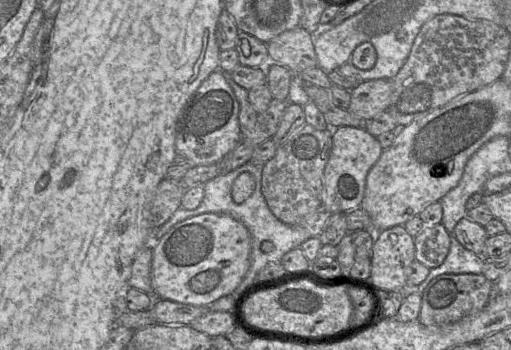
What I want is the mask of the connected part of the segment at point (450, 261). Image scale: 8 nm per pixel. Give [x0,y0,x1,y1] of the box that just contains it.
[416,234,484,294]

